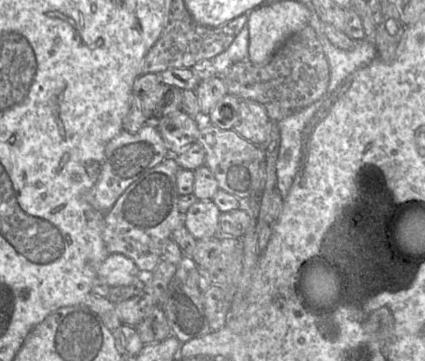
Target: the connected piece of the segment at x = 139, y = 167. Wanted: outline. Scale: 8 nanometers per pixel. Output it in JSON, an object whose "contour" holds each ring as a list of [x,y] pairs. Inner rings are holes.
{"contour":[[[145,124],[136,133],[122,131],[105,147],[104,161],[93,187],[93,206],[106,213],[143,171],[158,165],[168,156],[171,154],[156,126]]]}

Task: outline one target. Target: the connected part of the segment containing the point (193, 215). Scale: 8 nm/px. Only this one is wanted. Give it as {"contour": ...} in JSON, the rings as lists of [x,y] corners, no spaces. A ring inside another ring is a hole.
{"contour":[[[198,200],[183,215],[182,223],[195,239],[205,240],[218,235],[220,214],[212,200]]]}

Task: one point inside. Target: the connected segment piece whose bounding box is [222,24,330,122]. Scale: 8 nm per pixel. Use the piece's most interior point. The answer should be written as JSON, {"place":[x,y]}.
{"place":[298,74]}

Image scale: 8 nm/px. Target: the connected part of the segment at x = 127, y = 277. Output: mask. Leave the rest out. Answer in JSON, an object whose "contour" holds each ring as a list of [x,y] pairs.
{"contour":[[[109,253],[99,267],[98,278],[108,286],[128,286],[139,278],[140,270],[135,263],[118,253]]]}

